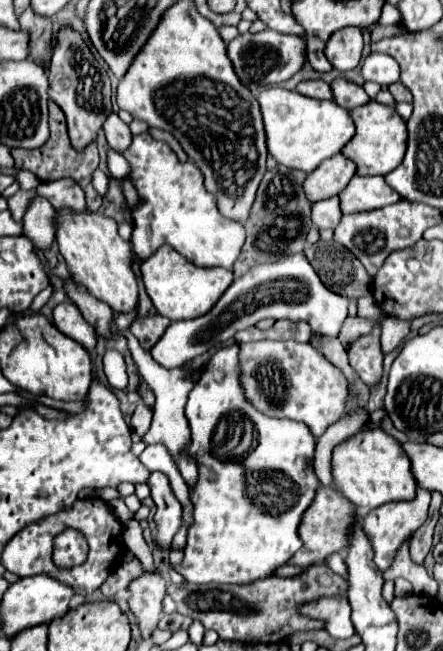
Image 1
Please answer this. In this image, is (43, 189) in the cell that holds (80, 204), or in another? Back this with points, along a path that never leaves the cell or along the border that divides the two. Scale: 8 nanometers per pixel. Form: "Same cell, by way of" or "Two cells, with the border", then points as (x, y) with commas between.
Same cell, by way of (76, 203), (69, 196)

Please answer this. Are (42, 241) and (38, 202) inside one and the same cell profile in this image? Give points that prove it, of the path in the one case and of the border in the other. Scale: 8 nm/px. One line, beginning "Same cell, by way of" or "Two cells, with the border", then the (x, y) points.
Same cell, by way of (32, 222)

